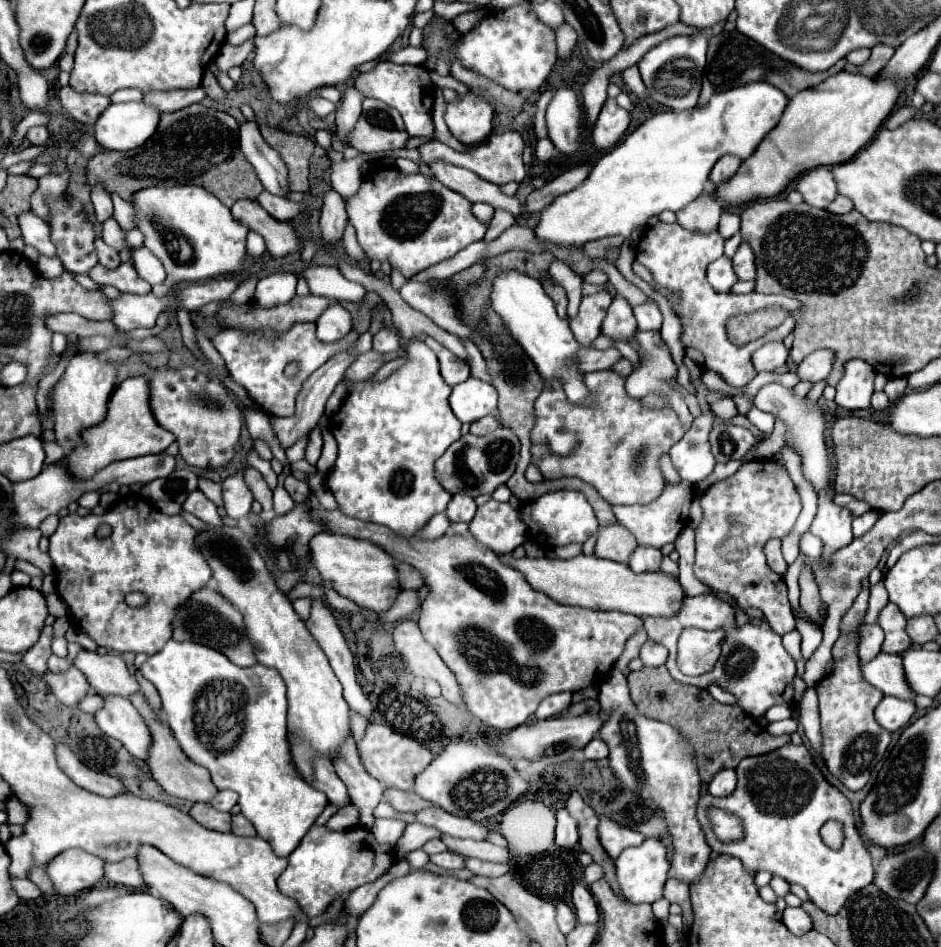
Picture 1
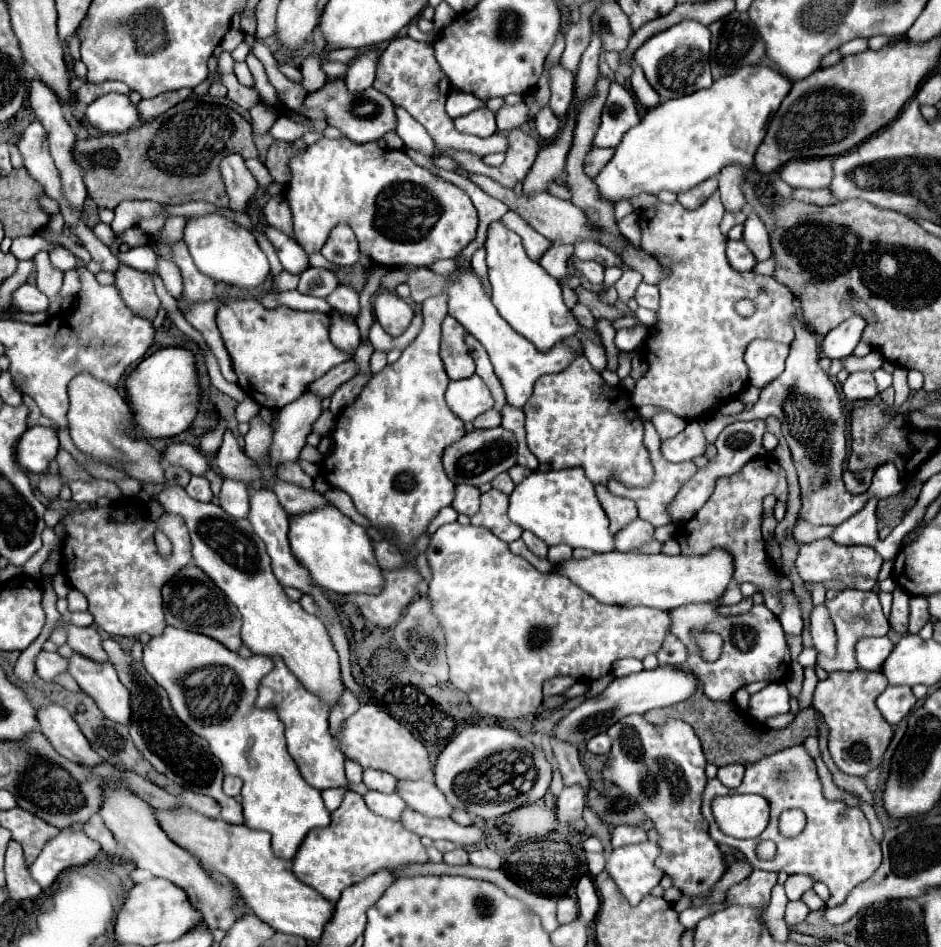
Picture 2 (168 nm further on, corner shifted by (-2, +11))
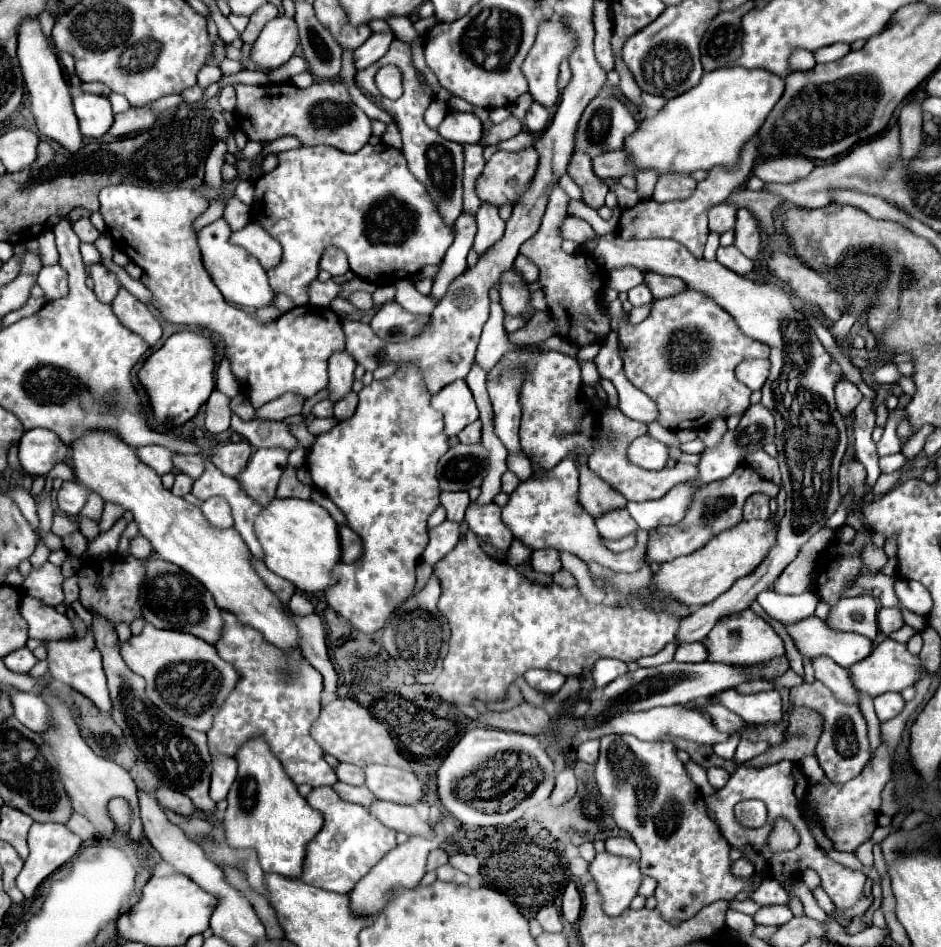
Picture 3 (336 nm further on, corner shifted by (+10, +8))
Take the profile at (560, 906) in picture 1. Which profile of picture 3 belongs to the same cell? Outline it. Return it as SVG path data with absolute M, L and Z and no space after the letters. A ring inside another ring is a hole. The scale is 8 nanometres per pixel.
M554 905L542 907L542 909L538 911L538 921L540 921L540 925L544 927L544 931L562 931L562 929L564 929L562 915L560 915L560 911L558 911Z

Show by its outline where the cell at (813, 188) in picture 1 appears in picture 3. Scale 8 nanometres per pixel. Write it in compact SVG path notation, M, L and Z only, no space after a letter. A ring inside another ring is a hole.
M802 155L768 157L754 167L754 175L764 183L794 183L814 169L814 161Z

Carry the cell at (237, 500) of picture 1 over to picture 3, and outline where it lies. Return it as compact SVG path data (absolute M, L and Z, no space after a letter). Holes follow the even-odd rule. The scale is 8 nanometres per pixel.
M208 499L202 503L202 513L204 517L214 525L214 527L220 527L220 529L226 529L226 527L232 527L232 515L230 515L230 507L228 507L228 501L226 499Z

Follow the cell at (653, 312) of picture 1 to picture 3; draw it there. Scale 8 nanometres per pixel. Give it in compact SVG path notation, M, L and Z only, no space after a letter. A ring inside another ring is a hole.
M640 283L640 285L636 285L636 287L632 287L632 289L628 291L628 301L630 301L634 307L642 307L642 305L650 303L652 299L654 299L654 297L652 297L650 289L648 289L644 283Z

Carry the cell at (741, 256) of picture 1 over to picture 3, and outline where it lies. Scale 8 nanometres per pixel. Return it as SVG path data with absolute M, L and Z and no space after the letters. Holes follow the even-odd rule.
M738 209L736 217L736 241L734 245L750 259L756 259L760 255L760 233L756 229L754 217L748 213L748 209Z

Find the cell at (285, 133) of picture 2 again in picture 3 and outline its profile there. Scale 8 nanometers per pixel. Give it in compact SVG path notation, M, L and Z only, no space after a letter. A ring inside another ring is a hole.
M384 143L364 145L358 153L336 151L336 147L328 145L282 151L278 153L278 167L268 175L258 177L254 187L252 219L278 239L284 249L282 263L268 271L270 287L288 295L296 305L308 303L306 289L318 275L322 251L330 245L340 247L348 255L354 275L360 275L374 285L386 285L388 281L412 277L426 265L442 263L442 257L454 239L454 227L448 227L448 223L440 219L436 203L432 203L426 187L408 171L402 151Z

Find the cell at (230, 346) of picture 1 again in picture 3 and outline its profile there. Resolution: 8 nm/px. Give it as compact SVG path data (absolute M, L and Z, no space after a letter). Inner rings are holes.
M110 185L100 191L100 213L104 217L106 229L112 235L116 247L120 247L142 271L148 275L146 287L154 295L154 305L162 313L162 317L170 323L178 325L194 325L208 333L216 333L224 343L224 359L230 361L232 373L238 379L244 395L250 399L252 407L258 409L268 401L284 395L284 393L300 393L304 397L316 395L320 389L328 385L328 357L334 351L344 349L344 331L338 315L330 307L320 307L320 311L312 307L294 307L292 311L280 315L272 323L260 323L254 313L246 313L238 307L232 307L224 301L222 293L212 283L210 275L204 271L200 249L196 243L196 231L192 229L192 221L206 211L208 201L190 189L174 189L174 191L158 191L136 185Z

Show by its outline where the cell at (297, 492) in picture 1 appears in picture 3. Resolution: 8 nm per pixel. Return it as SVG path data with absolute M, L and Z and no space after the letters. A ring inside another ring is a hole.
M286 467L284 473L282 473L282 479L280 479L280 485L278 485L278 491L276 495L280 499L286 499L286 497L296 497L296 499L310 499L312 497L312 485L304 485L302 481L298 481L296 477L296 469L294 467Z

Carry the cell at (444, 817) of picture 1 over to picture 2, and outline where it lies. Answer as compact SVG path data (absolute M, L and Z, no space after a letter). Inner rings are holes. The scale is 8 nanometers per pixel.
M398 780L396 792L412 810L426 816L444 818L452 814L452 806L432 780Z

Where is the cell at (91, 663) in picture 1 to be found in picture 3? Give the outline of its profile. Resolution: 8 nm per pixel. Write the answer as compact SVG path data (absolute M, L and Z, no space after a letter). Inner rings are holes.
M24 595L22 603L20 603L20 615L28 623L30 639L60 641L60 639L76 637L74 627L66 615L60 615L54 607L46 605L40 599L34 599L30 595Z

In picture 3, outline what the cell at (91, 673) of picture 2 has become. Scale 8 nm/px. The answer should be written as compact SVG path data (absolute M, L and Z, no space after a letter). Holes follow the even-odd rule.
M92 631L86 637L76 637L76 639L64 639L64 641L48 641L48 665L50 665L50 675L64 683L70 685L72 689L80 691L82 695L86 695L88 699L92 699L92 703L96 703L96 707L104 713L110 711L110 695L108 695L108 687L106 687L106 675L102 671L102 661L100 661L100 651L94 645L92 639Z

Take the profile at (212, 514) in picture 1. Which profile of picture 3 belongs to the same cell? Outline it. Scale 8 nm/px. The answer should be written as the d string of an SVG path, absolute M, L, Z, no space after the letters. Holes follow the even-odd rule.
M178 473L178 475L176 475L176 483L174 483L174 487L172 487L172 493L178 495L178 497L184 497L184 495L188 495L188 493L192 491L192 483L194 483L194 481L192 481L188 475Z

